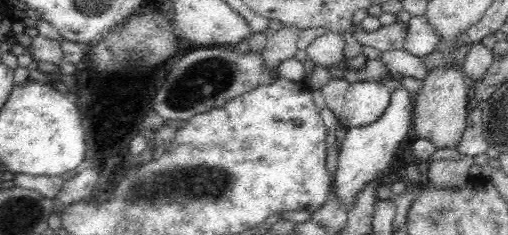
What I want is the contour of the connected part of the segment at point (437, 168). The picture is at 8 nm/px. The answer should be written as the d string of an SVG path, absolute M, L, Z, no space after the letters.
M465 154L437 159L429 164L428 175L435 187L441 187L441 189L461 189L469 182L471 176L469 168L473 163L473 157Z

